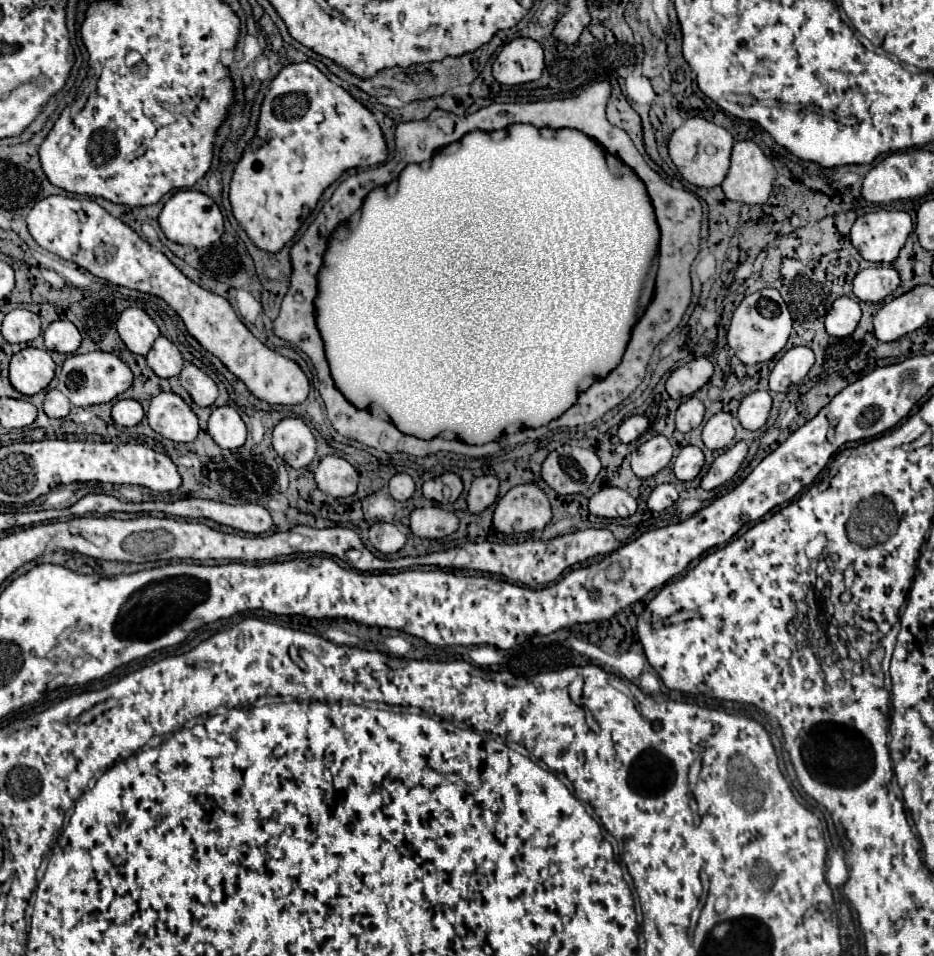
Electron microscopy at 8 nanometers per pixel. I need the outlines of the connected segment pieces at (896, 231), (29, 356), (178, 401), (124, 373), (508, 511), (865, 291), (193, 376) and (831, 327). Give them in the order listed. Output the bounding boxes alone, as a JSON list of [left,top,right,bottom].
[[851,210,913,264],[9,346,55,396],[149,392,199,442],[57,352,133,406],[493,484,551,534],[853,266,901,302],[179,364,217,406],[825,296,861,338]]

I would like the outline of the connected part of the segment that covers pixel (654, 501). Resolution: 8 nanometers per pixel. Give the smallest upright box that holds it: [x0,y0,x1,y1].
[647,484,677,512]

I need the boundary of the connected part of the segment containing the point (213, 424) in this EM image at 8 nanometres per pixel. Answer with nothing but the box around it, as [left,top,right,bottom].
[209,406,245,450]

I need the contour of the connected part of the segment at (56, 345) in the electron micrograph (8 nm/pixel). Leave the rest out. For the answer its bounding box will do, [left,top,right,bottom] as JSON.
[43,320,81,354]

